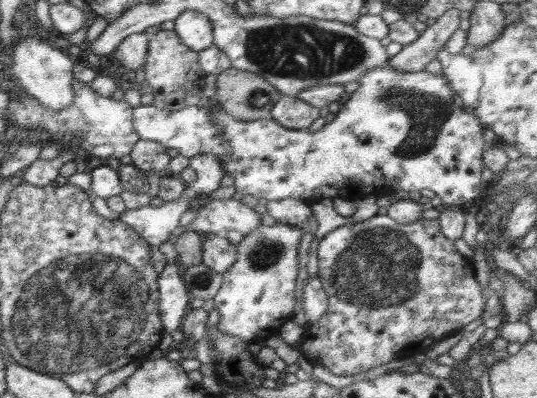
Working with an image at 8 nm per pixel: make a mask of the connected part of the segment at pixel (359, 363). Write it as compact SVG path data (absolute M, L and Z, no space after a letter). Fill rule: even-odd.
M380 212L371 219L366 219L366 221L352 223L350 226L337 227L334 231L327 233L319 242L317 257L319 259L317 275L319 275L326 292L329 306L323 317L318 321L309 322L303 333L299 351L309 363L314 366L326 367L334 375L356 375L357 373L367 372L373 367L378 367L378 365L388 363L392 359L406 359L418 353L425 353L434 343L462 330L471 321L476 321L485 308L486 295L484 294L484 288L476 281L473 262L462 256L454 248L453 240L448 239L441 232L438 220L420 218L410 224L401 224L391 219L387 214Z

